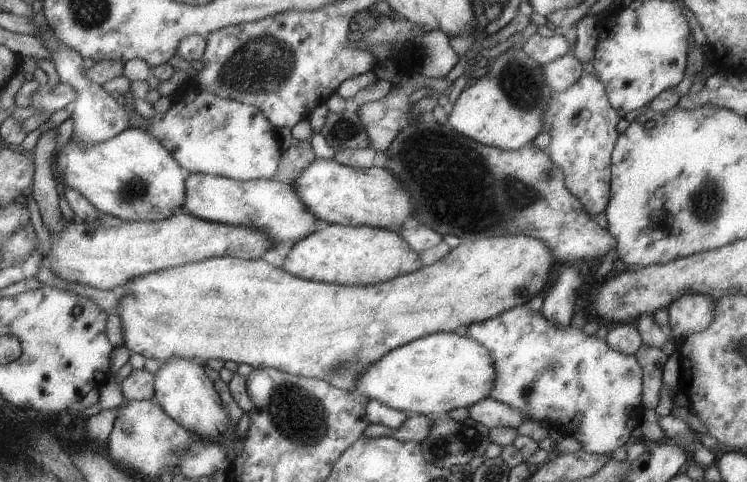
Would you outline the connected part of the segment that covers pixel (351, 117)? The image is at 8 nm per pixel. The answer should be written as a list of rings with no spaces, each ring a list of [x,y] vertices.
[[[343,110],[330,112],[321,134],[326,142],[336,150],[365,149],[371,146],[370,139],[356,112]]]

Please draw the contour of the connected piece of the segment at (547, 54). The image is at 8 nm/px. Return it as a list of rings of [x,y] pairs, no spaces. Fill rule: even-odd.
[[[536,33],[525,39],[522,43],[523,51],[540,64],[548,64],[557,58],[566,56],[572,50],[570,43],[564,35],[544,37]]]

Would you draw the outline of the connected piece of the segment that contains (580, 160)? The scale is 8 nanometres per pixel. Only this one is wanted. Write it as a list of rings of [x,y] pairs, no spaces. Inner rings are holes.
[[[584,74],[578,82],[574,82],[568,90],[564,92],[552,93],[552,98],[548,100],[548,110],[544,112],[544,124],[542,126],[550,134],[550,144],[546,148],[552,164],[560,168],[564,174],[565,185],[568,190],[582,202],[584,210],[595,218],[598,214],[605,212],[610,200],[611,192],[611,154],[614,150],[620,132],[617,128],[620,122],[618,112],[608,100],[604,83],[594,74]]]

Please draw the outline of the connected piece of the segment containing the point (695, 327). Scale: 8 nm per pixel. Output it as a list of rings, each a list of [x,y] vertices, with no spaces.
[[[686,294],[670,304],[667,310],[669,314],[667,328],[671,329],[675,344],[679,346],[690,332],[704,332],[712,324],[716,304],[710,296]]]

